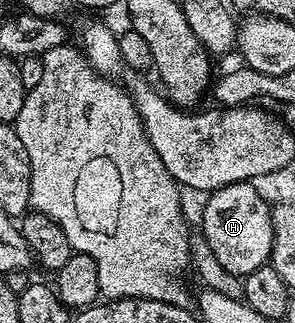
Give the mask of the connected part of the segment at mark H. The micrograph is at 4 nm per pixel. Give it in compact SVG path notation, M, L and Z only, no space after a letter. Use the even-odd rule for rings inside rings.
M251 182L231 183L207 196L204 203L204 240L226 273L246 276L272 258L272 207Z

